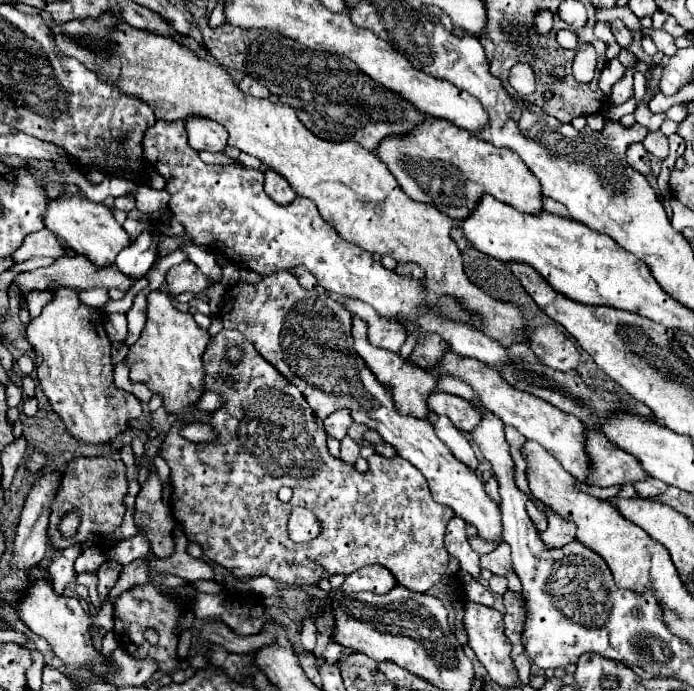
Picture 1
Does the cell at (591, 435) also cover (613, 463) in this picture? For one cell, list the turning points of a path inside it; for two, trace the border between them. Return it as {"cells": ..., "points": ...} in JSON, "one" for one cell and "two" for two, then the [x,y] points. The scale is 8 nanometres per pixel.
{"cells":"one","points":[[600,452]]}

